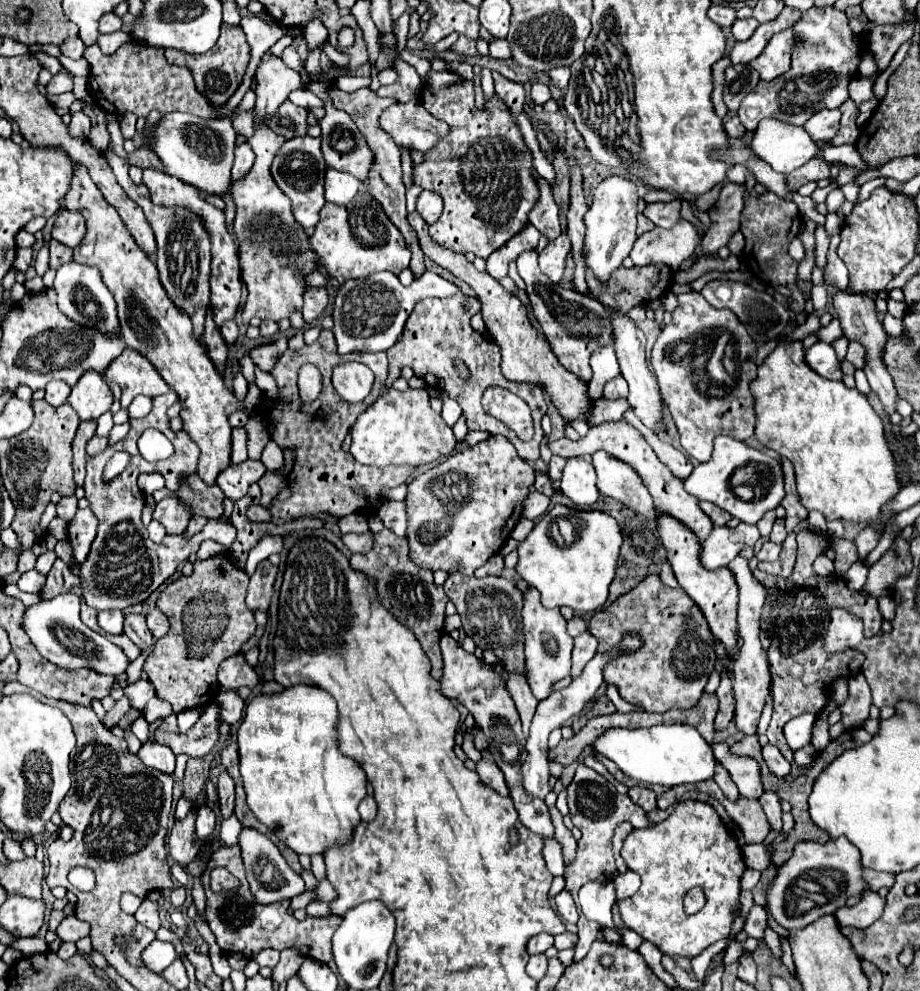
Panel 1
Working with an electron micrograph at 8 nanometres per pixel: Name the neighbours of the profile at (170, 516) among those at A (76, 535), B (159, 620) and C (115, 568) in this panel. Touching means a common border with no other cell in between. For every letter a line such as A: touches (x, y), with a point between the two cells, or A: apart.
A: apart
B: apart
C: touches (175, 533)

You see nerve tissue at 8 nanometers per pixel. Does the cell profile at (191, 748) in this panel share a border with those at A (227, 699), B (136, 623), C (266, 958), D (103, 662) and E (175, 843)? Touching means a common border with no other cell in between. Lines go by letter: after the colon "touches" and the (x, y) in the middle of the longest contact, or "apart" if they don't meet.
A: touches (219, 710)
B: apart
C: apart
D: apart
E: apart

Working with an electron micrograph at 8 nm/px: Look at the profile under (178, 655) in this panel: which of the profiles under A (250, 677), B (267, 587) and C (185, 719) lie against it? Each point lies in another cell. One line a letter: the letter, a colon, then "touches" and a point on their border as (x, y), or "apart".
A: touches (218, 668)
B: touches (246, 596)
C: touches (189, 709)

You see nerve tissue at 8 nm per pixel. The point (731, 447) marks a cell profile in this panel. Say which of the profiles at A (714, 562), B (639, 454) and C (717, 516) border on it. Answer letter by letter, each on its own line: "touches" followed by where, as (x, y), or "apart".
A: touches (748, 522)
B: touches (689, 492)
C: touches (717, 506)

